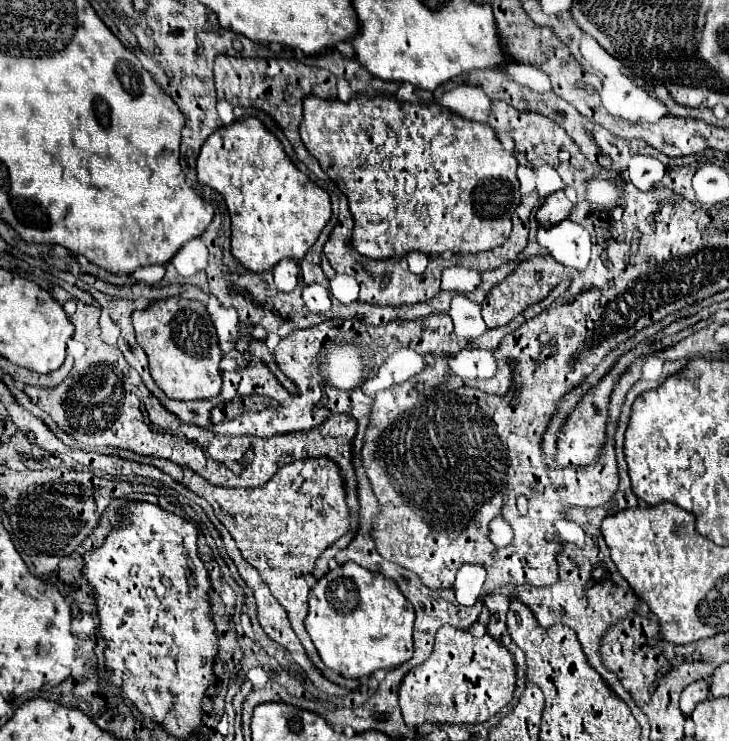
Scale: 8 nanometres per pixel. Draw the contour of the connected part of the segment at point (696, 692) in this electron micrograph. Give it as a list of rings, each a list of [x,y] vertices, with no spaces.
[[[704,679],[694,681],[692,685],[688,685],[688,687],[682,691],[682,697],[680,697],[680,709],[682,709],[682,713],[684,713],[686,717],[690,717],[692,711],[694,711],[694,707],[710,695],[708,691],[710,691],[710,689],[708,689],[708,681],[704,681]]]

